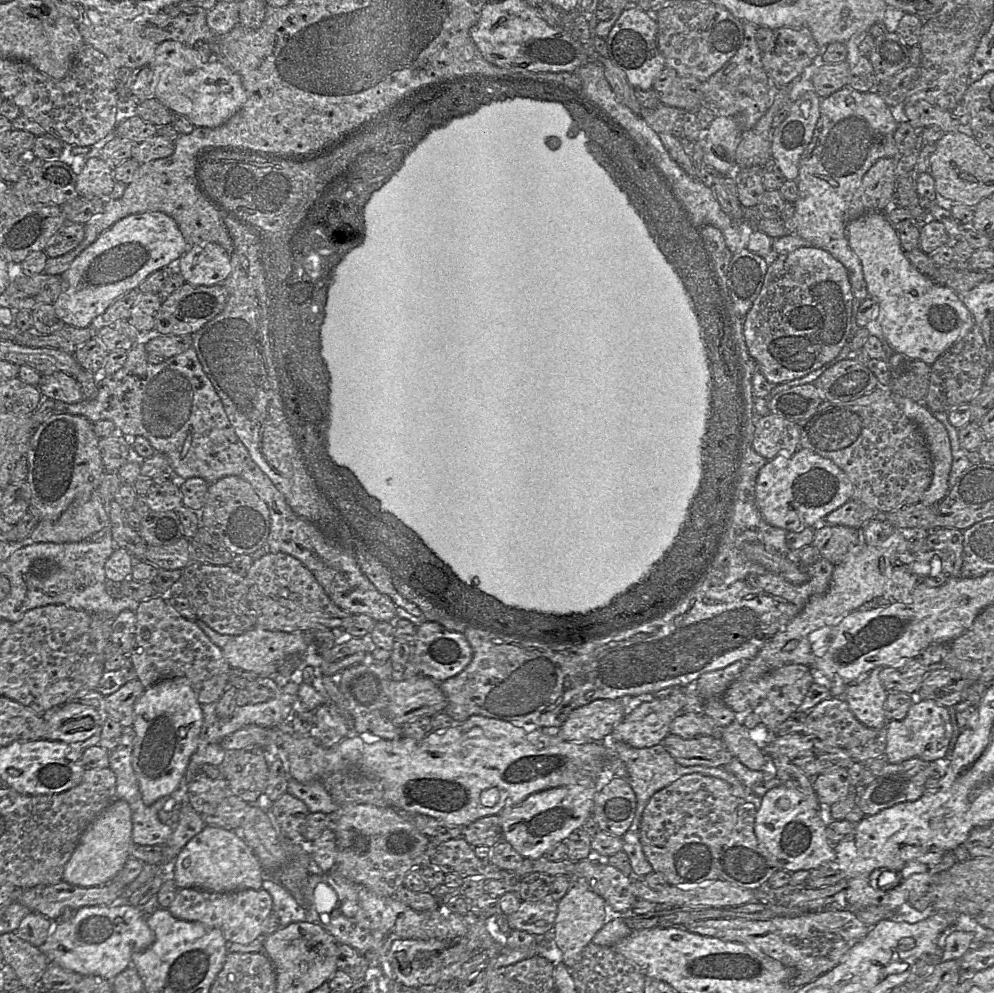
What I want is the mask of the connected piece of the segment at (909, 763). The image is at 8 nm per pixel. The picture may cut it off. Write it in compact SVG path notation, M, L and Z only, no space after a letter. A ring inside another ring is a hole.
M919 758L887 763L875 780L862 790L856 806L865 815L874 815L896 804L919 799L926 791L925 782L929 778L929 767L930 762Z

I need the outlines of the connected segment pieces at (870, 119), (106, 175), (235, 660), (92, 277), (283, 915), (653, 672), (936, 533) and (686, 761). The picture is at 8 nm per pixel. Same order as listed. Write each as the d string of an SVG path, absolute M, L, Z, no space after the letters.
M845 86L830 96L821 98L820 117L813 137L799 161L798 198L795 201L795 213L793 217L785 220L790 235L798 235L811 242L812 246L828 251L844 265L848 271L853 296L861 302L868 297L868 292L861 262L850 248L846 236L846 211L865 173L881 158L899 158L900 153L894 140L898 124L893 117L892 108L875 90L858 92Z
M91 157L77 176L76 188L79 196L107 199L115 182L114 168L101 157Z
M195 619L194 623L222 651L231 668L254 673L259 677L273 678L282 662L288 656L300 655L303 657L308 647L305 642L304 633L272 632L254 627L241 635L222 635L212 630L199 619Z
M144 212L121 219L104 231L61 275L62 289L54 303L57 316L66 325L77 328L89 327L115 300L130 290L138 289L149 275L180 259L188 248L175 220L163 212Z
M265 877L262 889L272 897L272 911L280 920L280 927L293 922L307 921L307 910L300 906L289 891L273 878Z
M745 437L745 452L741 464L739 483L737 486L735 504L733 512L727 527L726 534L721 543L718 555L712 563L712 566L704 576L698 586L674 609L666 613L664 616L653 621L626 629L624 631L603 637L582 645L567 645L567 644L544 644L531 640L520 639L501 634L489 633L478 630L472 627L467 627L463 633L473 649L473 658L470 664L459 674L439 683L439 687L443 692L447 704L444 713L450 716L456 723L461 723L473 715L480 715L483 717L498 719L509 722L514 726L525 729L526 731L534 731L543 728L560 728L566 721L570 713L579 707L585 706L595 700L615 700L615 699L629 699L643 694L655 693L659 690L666 689L673 686L693 686L699 677L707 672L723 669L736 661L749 661L754 658L764 645L779 631L787 626L805 607L809 599L818 594L827 591L832 573L835 565L829 560L820 558L817 562L810 566L804 566L809 574L807 582L794 585L785 580L781 576L767 570L762 565L757 564L747 559L744 554L744 546L747 543L761 543L767 550L773 550L781 553L788 558L796 561L797 557L794 551L790 550L786 544L787 531L778 527L770 525L762 516L760 510L756 506L755 491L756 491L756 476L759 470L766 464L768 460L759 455L753 448L753 438L750 444L746 443Z
M938 528L929 532L920 551L912 552L913 563L929 563L930 572L918 576L929 586L943 585L951 578L961 577L963 563L963 531L956 528Z
M670 733L660 744L682 766L724 767L733 758L721 737L683 739Z

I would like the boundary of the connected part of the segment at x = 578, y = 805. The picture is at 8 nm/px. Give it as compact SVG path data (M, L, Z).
M563 785L534 793L499 813L502 841L509 843L524 859L538 859L557 842L563 842L592 816L596 787Z

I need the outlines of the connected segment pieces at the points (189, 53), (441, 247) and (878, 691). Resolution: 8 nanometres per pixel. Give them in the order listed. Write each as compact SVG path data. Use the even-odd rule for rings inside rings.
M168 40L158 45L152 62L154 97L173 114L183 115L195 127L214 128L224 124L246 101L240 76L227 65L207 59L195 47Z
M515 98L493 102L481 107L472 115L455 119L446 127L430 132L409 154L402 168L379 191L374 192L367 203L365 241L349 252L335 271L335 280L328 293L326 318L321 330L322 356L330 372L328 441L331 458L337 464L353 471L366 491L379 499L385 510L413 529L463 582L472 585L472 579L477 577L480 590L496 597L506 605L558 614L584 613L607 605L615 595L641 580L653 563L670 547L685 518L689 501L701 477L701 440L705 430L709 396L709 371L705 348L700 338L698 322L682 282L650 237L644 222L631 206L627 195L587 151L585 132L581 130L576 137L568 137L567 131L571 125L570 114L560 103ZM548 136L557 136L561 139L559 149L550 150L547 147Z
M874 669L859 681L847 685L842 696L854 716L874 729L881 729L888 722L884 710L888 692L879 679L879 670Z

